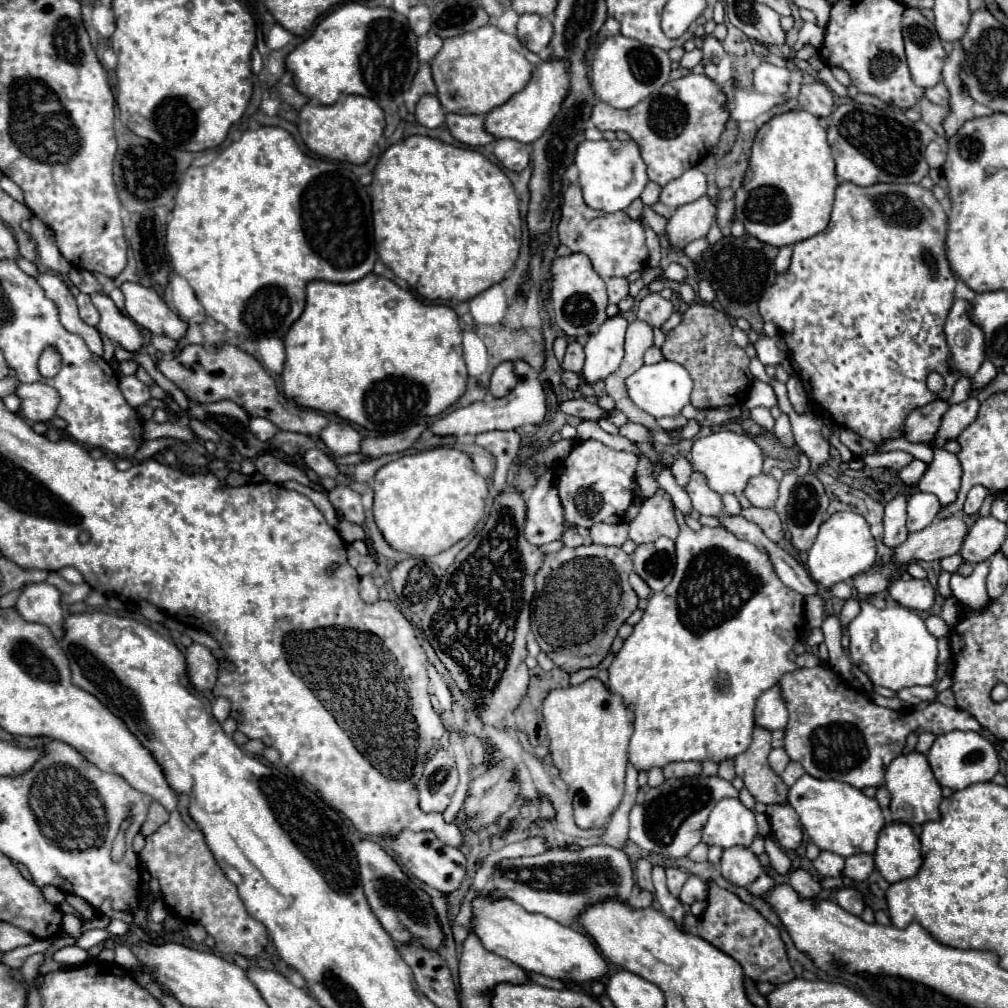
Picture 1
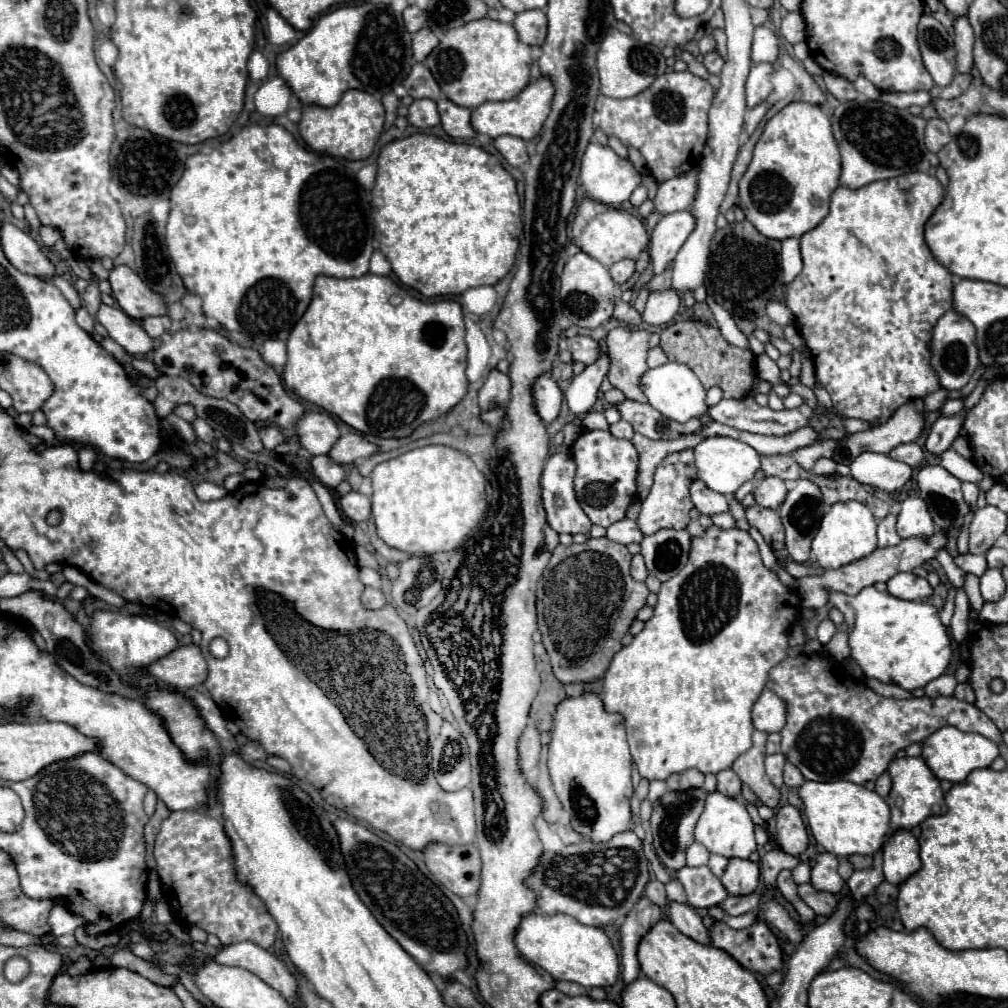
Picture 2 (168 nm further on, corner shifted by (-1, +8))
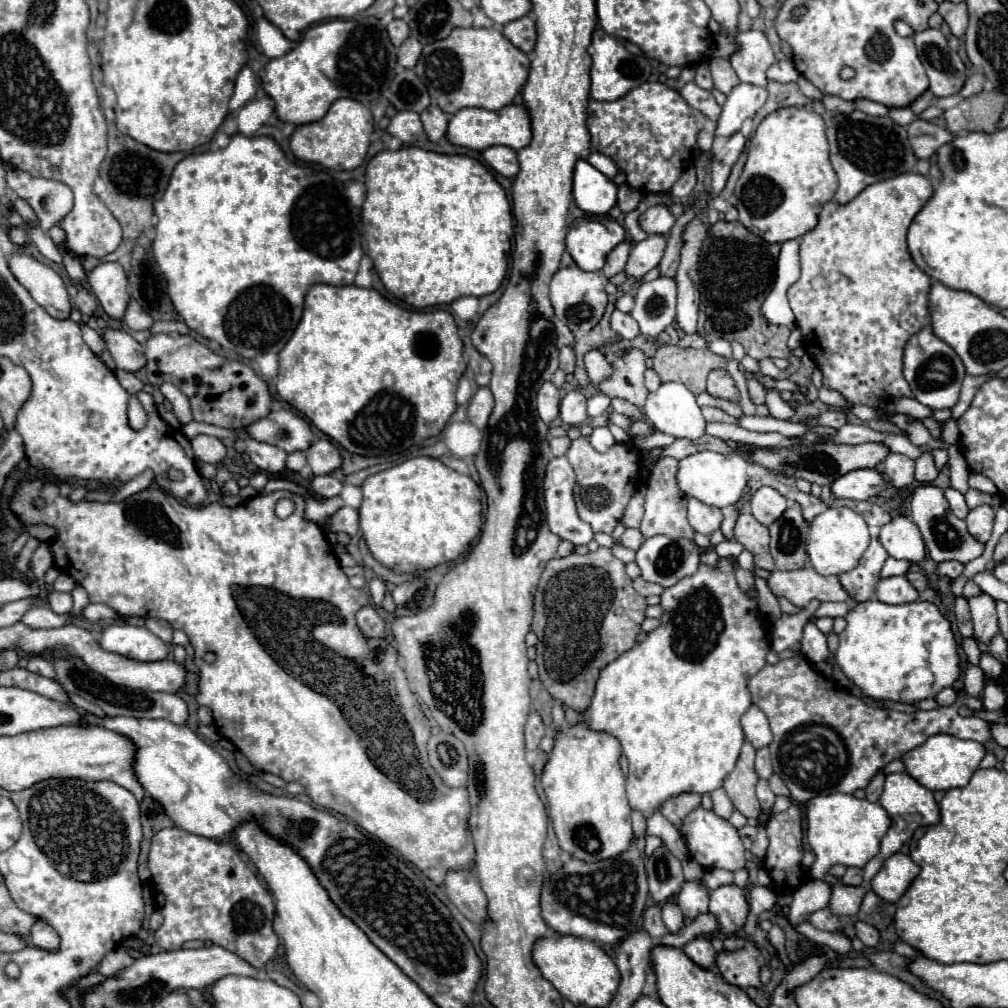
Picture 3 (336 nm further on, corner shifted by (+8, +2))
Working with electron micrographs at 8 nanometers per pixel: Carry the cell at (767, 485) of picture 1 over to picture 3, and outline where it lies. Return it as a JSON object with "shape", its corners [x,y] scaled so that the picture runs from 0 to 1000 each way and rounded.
{"shape":[[[755,483],[745,491],[745,497],[743,497],[743,505],[747,513],[759,523],[771,517],[771,513],[775,513],[775,509],[779,509],[781,503],[783,503],[783,497],[767,483]]]}

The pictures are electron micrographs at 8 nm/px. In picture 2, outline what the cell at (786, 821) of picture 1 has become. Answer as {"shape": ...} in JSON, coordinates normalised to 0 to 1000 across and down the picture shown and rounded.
{"shape":[[[778,799],[770,807],[770,834],[782,848],[792,848],[802,840],[802,826],[790,801]]]}

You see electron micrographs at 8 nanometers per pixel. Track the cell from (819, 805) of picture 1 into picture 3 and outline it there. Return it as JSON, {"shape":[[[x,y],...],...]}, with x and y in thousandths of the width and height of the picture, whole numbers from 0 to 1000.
{"shape":[[[826,787],[826,789],[813,789],[807,791],[801,797],[801,834],[811,848],[811,854],[805,860],[805,870],[807,872],[816,872],[822,864],[824,858],[838,858],[838,860],[858,860],[862,852],[866,852],[872,846],[872,836],[874,830],[880,826],[884,814],[878,803],[872,797],[864,797],[860,793],[850,793],[840,787]]]}

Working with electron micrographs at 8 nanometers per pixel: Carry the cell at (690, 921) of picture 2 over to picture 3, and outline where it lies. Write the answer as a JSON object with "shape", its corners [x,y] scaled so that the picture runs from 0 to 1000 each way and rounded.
{"shape":[[[691,930],[691,932],[684,934],[678,939],[678,943],[695,961],[709,961],[711,959],[711,953],[709,953],[711,951],[711,943],[707,941],[705,934],[701,934],[699,930]]]}

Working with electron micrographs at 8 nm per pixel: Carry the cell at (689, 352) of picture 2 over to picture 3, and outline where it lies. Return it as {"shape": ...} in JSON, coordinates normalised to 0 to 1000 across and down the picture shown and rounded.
{"shape":[[[658,342],[648,354],[648,366],[656,378],[678,380],[688,392],[699,388],[699,376],[703,368],[721,364],[721,356],[709,352],[703,344],[699,346],[680,346]]]}

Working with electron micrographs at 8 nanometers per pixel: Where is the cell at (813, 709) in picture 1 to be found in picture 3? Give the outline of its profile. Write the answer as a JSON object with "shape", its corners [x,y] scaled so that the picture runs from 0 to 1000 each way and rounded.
{"shape":[[[795,648],[769,660],[759,660],[743,674],[741,682],[747,697],[761,709],[767,725],[763,739],[767,765],[779,775],[785,793],[791,797],[801,797],[811,789],[828,785],[846,787],[858,783],[870,765],[886,753],[894,753],[928,727],[971,737],[983,733],[981,717],[973,711],[953,711],[949,699],[908,707],[858,699],[840,686],[828,686],[832,682],[809,666]]]}

